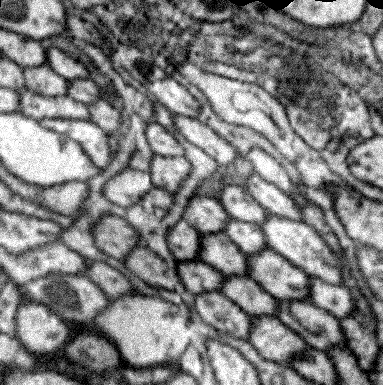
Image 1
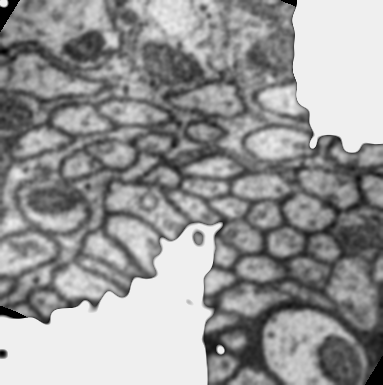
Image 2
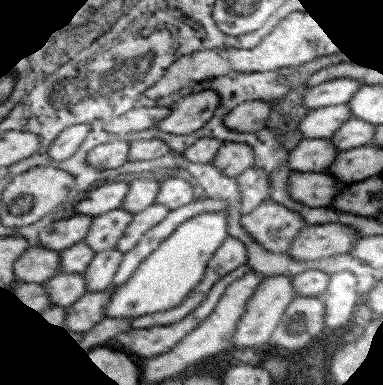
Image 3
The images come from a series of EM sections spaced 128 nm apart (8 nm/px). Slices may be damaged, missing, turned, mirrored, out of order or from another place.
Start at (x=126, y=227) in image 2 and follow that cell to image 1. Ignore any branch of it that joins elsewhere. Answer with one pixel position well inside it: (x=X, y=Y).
(x=39, y=158)

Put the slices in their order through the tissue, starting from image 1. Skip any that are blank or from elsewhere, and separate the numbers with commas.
1, 3, 2

